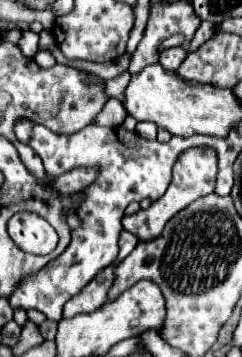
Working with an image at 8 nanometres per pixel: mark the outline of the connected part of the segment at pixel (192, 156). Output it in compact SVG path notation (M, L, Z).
M189 149L185 151L179 161L173 167L173 181L169 185L169 189L165 194L155 202L152 202L147 209L139 209L133 217L125 217L123 219L123 229L137 235L139 241L151 241L157 239L165 227L165 223L179 213L181 209L185 209L187 205L191 205L195 199L205 197L209 193L213 193L215 187L215 175L217 175L217 155L211 149Z

